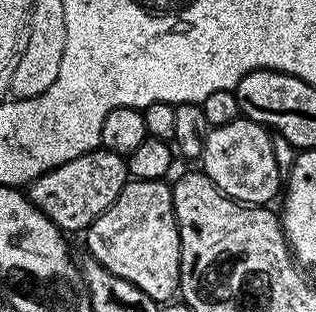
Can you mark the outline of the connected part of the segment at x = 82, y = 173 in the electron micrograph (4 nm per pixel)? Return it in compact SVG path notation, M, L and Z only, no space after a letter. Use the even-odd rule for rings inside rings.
M98 149L88 151L47 173L28 184L27 196L47 218L65 233L78 231L84 233L89 230L95 220L123 193L126 183L129 182L129 165L126 156Z

